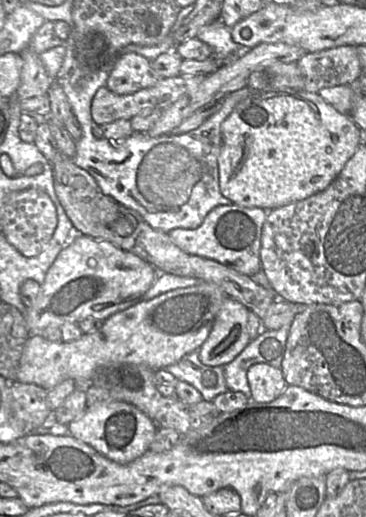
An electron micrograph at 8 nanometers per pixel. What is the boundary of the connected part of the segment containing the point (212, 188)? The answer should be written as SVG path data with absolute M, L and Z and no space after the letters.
M68 51L57 74L56 82L63 88L73 115L82 130L81 138L75 143L76 154L72 159L75 165L87 171L97 182L102 193L112 197L119 204L135 210L151 227L169 232L171 230L195 229L204 221L207 214L219 205L232 205L233 202L224 197L219 188L218 157L222 147L221 124L230 115L235 106L246 99L253 91L247 86L227 94L222 99L218 112L206 119L196 129L184 134L165 134L152 137L145 132L134 132L130 137L114 143L93 133L94 121L91 115L93 98L99 88L106 86L112 65L105 65L96 73L85 73L72 69L73 60Z

